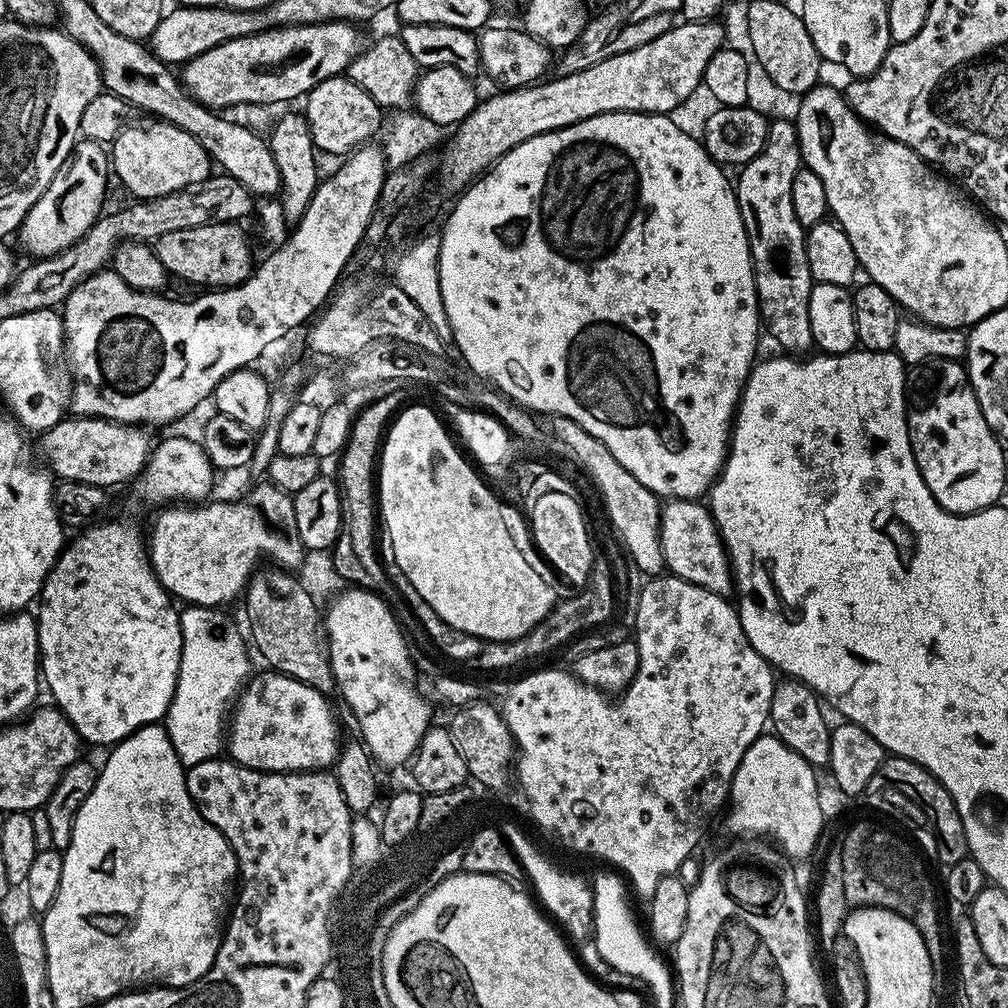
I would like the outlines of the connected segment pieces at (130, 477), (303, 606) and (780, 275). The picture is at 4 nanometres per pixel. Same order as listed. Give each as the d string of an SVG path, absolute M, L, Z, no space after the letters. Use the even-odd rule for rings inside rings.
M73 415L71 418L65 418L56 423L53 428L46 430L45 432L39 433L38 440L40 440L40 448L38 444L38 452L44 455L43 463L50 469L53 477L59 478L61 481L72 481L74 483L90 483L96 487L100 487L105 490L112 490L115 484L124 484L127 482L135 481L136 477L139 476L140 471L143 470L144 465L147 464L149 456L152 454L154 447L154 440L151 440L147 436L143 427L135 424L115 424L113 420L95 420L92 416L78 416Z
M278 566L259 567L245 587L244 608L252 636L251 643L273 671L293 677L330 696L337 691L329 660L323 615L299 579ZM333 692L333 693L332 693Z
M773 119L768 126L767 144L752 161L739 169L740 177L735 177L734 180L736 201L752 255L752 272L756 275L756 304L760 308L760 318L767 335L769 332L788 354L808 354L814 348L810 330L810 294L814 281L804 249L806 229L798 222L794 214L794 202L790 198L790 185L794 183L794 174L798 174L801 166L800 143L795 123L791 119Z

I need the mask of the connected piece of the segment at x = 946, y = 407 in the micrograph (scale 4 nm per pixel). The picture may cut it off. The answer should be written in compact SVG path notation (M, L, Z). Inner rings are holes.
M934 359L913 367L906 408L912 453L936 501L957 514L993 507L1004 492L1005 449L983 417L967 367L960 360Z

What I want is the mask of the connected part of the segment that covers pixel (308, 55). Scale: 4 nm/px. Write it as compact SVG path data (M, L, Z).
M323 20L321 24L267 28L265 32L227 40L183 65L182 83L199 104L213 110L228 110L224 108L236 108L239 104L280 104L299 96L301 99L330 77L347 73L350 62L366 47L366 39L356 28L359 27L347 20Z

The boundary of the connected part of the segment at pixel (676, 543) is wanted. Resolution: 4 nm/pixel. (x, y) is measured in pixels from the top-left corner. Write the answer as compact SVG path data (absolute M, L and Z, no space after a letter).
M665 499L660 509L660 545L664 567L671 575L725 598L733 595L732 564L707 503L700 500Z

